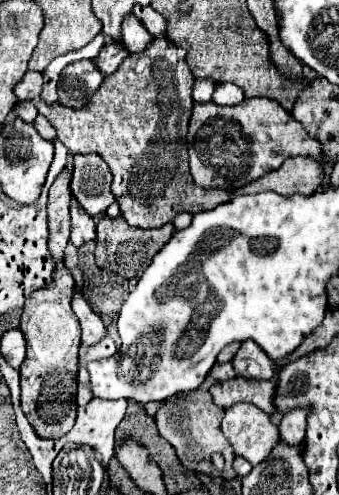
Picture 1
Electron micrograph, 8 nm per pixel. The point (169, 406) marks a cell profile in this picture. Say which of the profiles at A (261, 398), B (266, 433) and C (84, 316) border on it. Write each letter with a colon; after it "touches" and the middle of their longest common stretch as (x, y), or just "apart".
A: touches (214, 401)
B: touches (225, 436)
C: apart

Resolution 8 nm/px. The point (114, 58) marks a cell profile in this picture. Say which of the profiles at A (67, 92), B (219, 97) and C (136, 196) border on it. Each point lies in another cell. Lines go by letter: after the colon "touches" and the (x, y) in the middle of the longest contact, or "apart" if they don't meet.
A: touches (98, 68)
B: apart
C: touches (117, 68)

